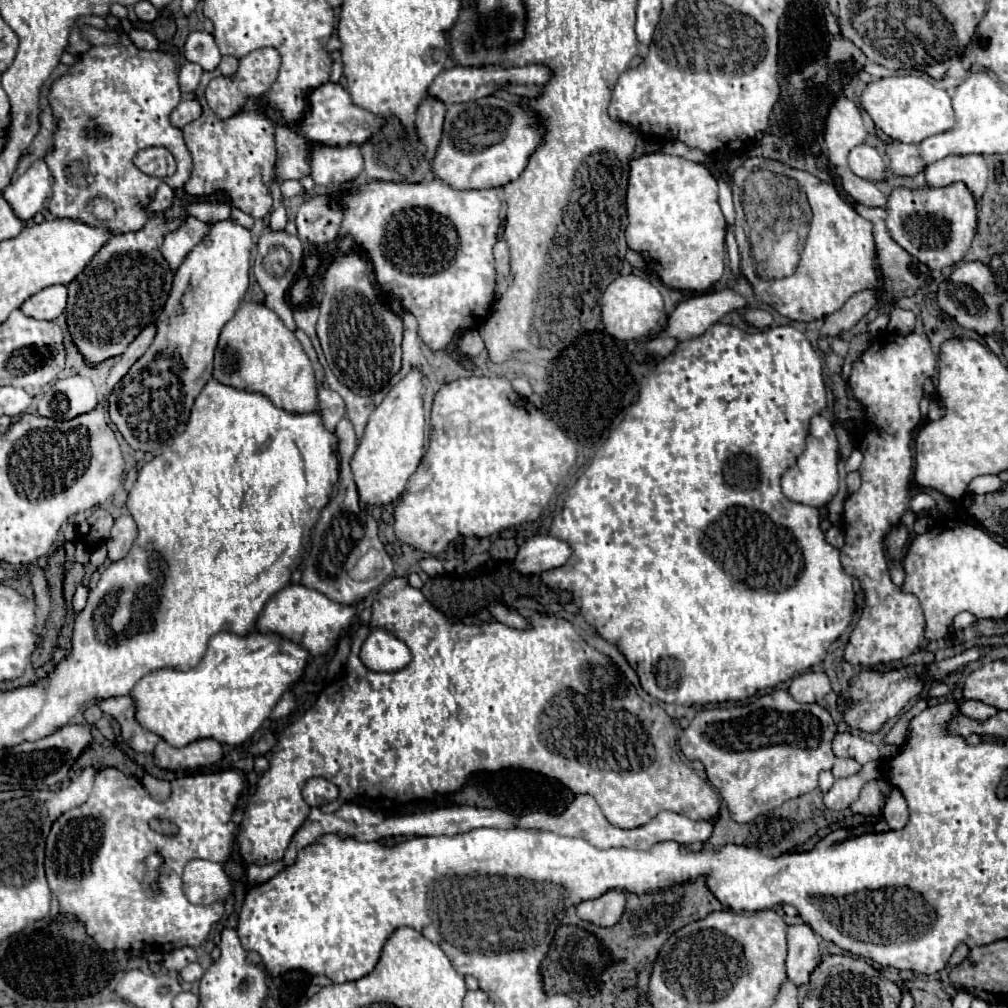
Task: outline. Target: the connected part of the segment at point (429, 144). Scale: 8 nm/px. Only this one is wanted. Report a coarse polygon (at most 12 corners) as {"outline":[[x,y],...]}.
{"outline":[[425,98],[417,110],[417,136],[433,160],[447,106]]}

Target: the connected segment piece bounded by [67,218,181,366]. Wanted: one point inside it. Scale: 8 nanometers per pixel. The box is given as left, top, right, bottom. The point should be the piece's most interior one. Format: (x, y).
(123, 289)

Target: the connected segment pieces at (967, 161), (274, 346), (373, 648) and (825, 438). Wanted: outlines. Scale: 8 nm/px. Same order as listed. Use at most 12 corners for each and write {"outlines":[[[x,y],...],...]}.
{"outlines":[[[951,154],[929,164],[929,186],[961,180],[975,200],[985,192],[985,156]],[[241,302],[215,380],[319,412],[313,366],[283,320]],[[373,630],[361,662],[393,672],[411,660],[409,648],[387,630]],[[809,422],[807,444],[783,476],[783,494],[827,506],[839,492],[833,424]]]}

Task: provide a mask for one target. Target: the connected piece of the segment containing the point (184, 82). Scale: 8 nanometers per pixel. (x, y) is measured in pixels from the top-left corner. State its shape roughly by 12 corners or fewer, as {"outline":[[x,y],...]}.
{"outline":[[187,62],[179,70],[181,92],[195,92],[203,68]]}

